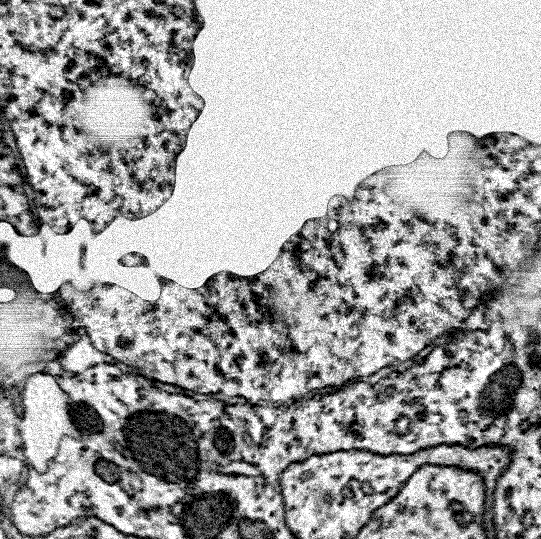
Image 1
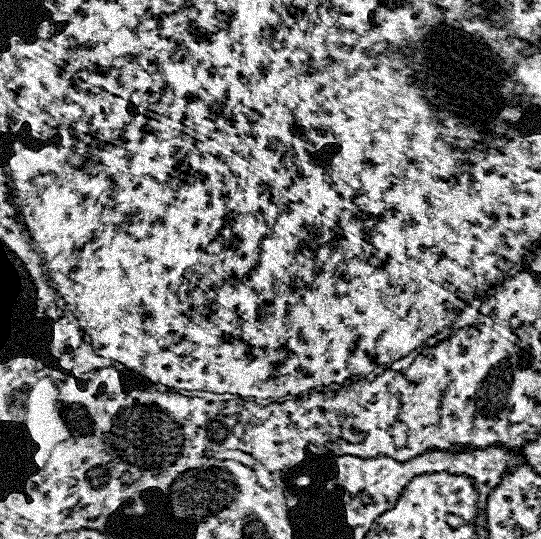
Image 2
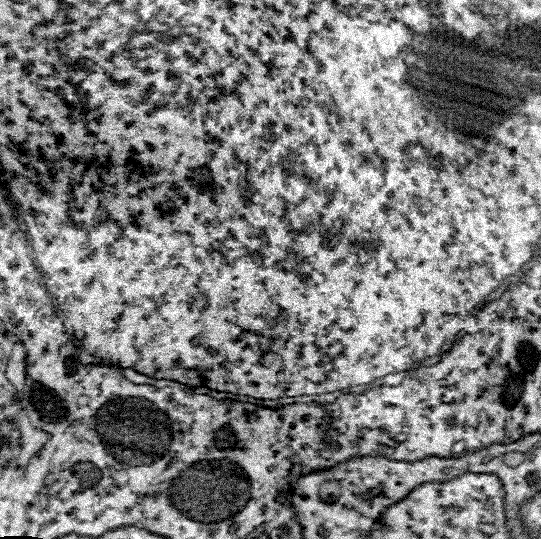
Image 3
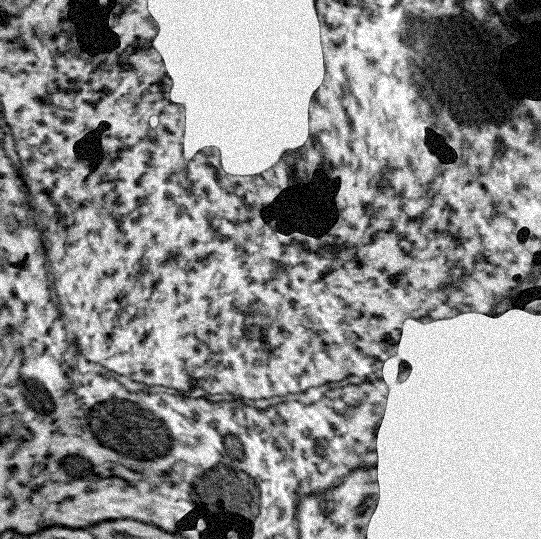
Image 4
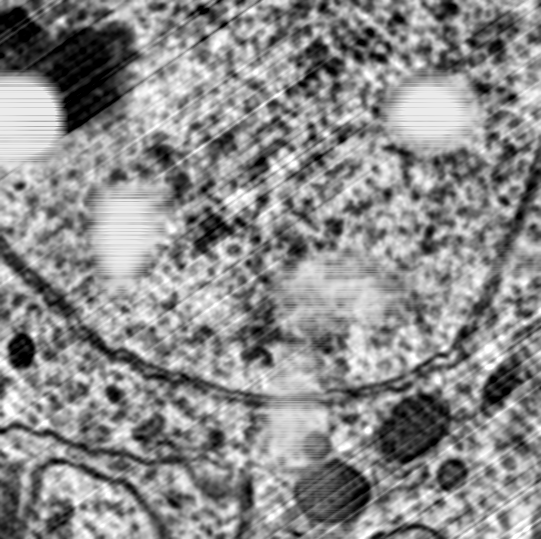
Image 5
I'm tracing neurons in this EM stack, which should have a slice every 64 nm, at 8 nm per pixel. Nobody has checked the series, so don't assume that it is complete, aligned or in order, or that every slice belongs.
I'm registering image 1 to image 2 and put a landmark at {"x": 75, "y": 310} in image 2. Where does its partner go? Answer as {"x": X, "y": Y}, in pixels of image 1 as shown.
{"x": 71, "y": 310}

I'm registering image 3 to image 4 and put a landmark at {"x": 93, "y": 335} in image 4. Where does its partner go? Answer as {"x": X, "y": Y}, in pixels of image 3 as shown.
{"x": 92, "y": 329}

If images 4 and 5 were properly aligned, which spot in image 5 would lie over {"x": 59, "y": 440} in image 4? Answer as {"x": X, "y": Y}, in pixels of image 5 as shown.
{"x": 466, "y": 445}

